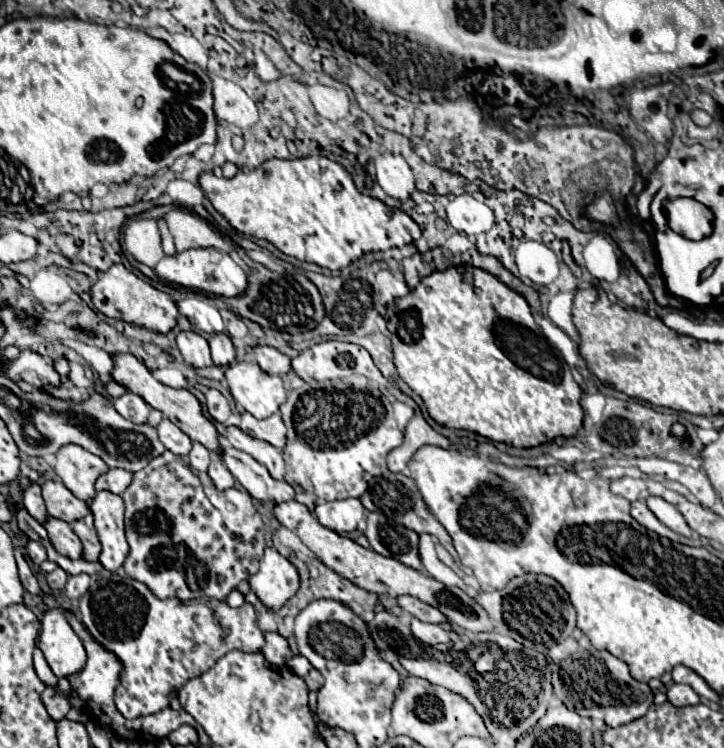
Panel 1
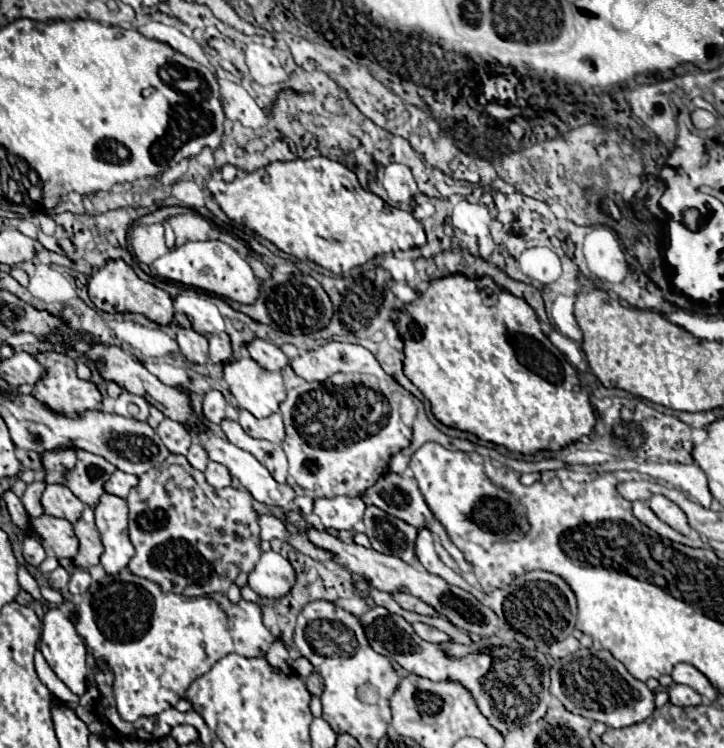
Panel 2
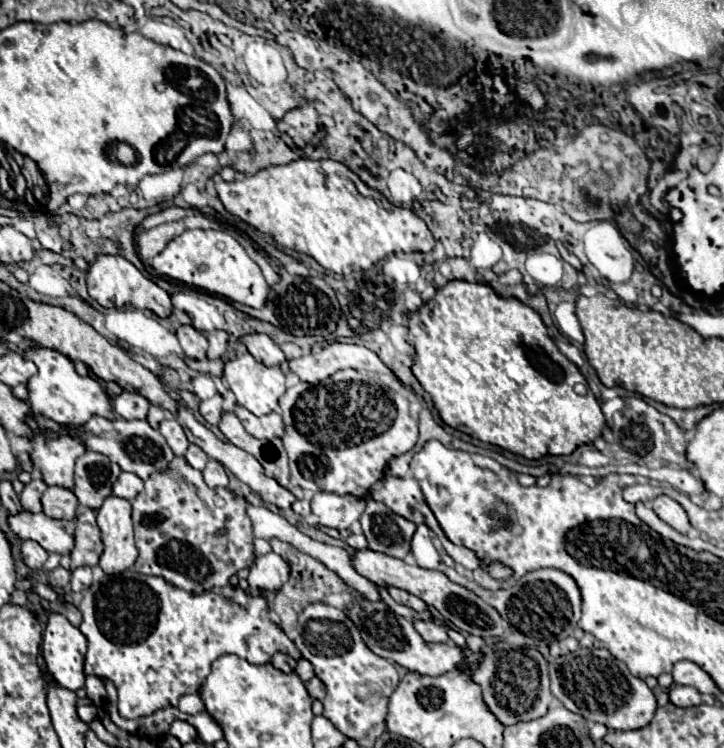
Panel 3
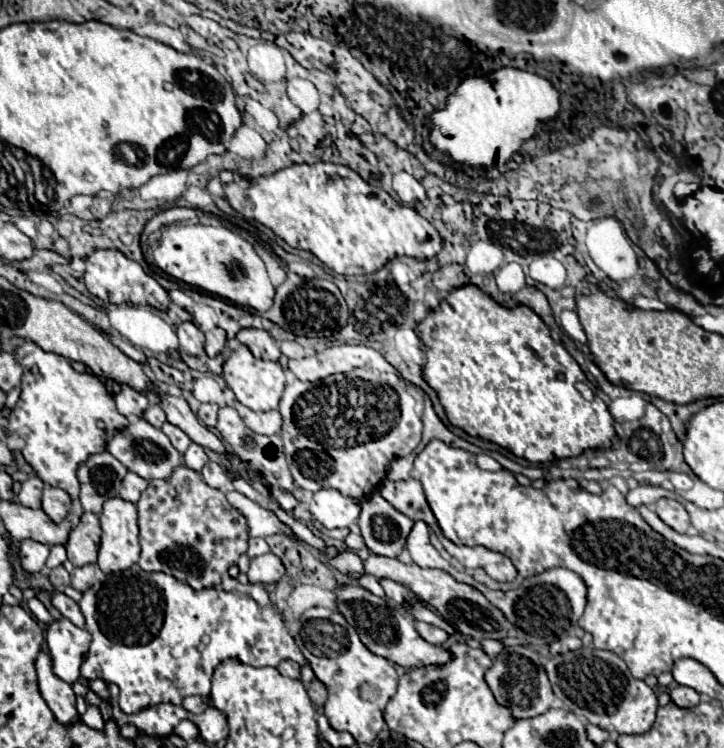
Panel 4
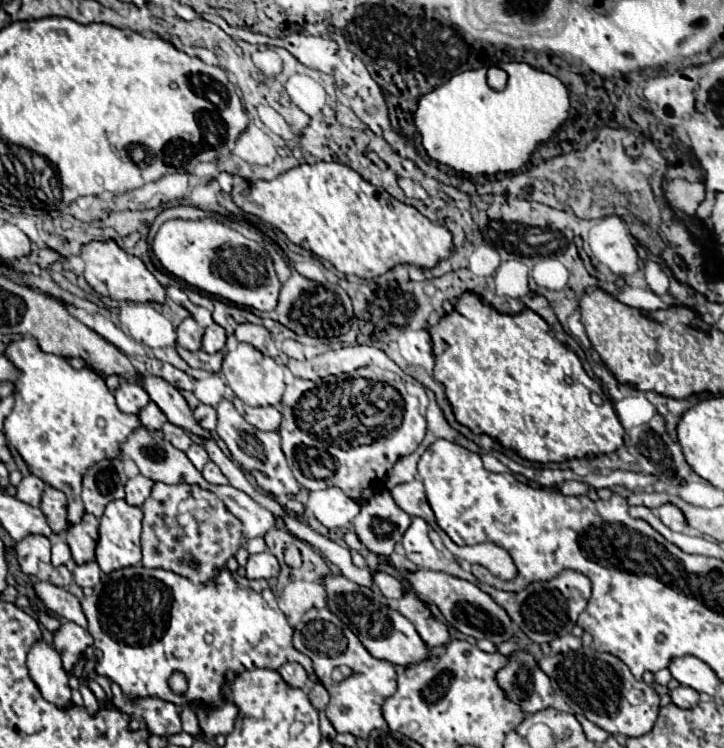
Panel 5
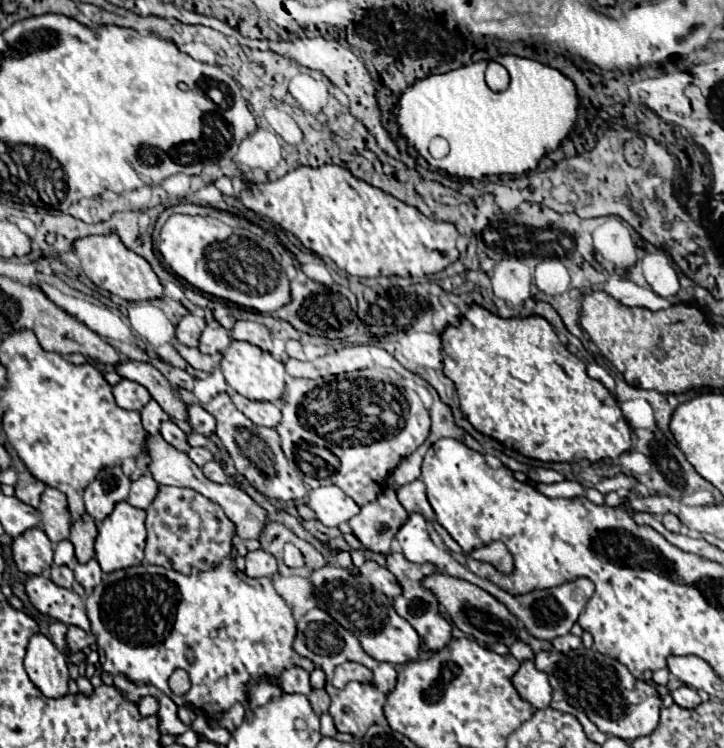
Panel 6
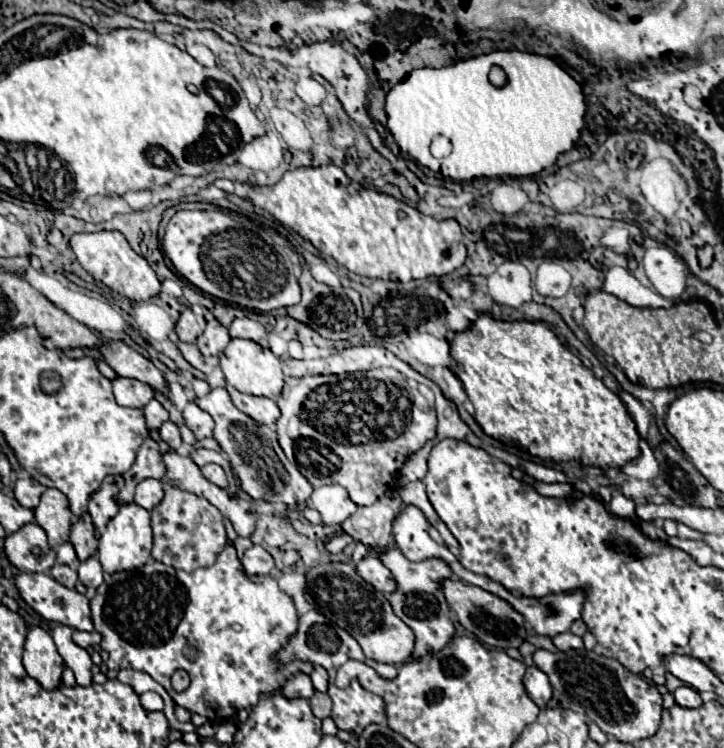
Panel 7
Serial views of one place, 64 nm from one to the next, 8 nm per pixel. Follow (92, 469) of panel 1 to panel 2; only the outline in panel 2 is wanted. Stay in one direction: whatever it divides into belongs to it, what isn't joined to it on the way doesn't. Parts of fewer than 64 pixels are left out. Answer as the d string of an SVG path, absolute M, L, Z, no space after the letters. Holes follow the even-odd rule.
M78 450L78 460L74 470L66 474L66 486L74 492L74 496L90 508L96 508L100 496L104 494L104 484L116 472L116 466L86 450Z

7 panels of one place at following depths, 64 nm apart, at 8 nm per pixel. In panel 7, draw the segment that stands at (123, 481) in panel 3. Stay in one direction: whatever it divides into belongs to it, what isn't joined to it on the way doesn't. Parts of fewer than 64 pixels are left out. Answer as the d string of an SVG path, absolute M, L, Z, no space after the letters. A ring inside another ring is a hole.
M142 480L136 486L136 494L134 494L134 502L142 508L146 508L148 512L152 512L152 508L156 508L156 504L160 504L160 500L164 498L164 482L162 480Z

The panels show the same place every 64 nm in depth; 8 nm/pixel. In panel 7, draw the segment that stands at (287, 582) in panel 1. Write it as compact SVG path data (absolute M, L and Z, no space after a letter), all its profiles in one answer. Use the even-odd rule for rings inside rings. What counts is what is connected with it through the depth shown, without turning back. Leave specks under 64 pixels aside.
M252 546L244 552L242 566L246 574L270 574L274 570L274 560L262 546Z

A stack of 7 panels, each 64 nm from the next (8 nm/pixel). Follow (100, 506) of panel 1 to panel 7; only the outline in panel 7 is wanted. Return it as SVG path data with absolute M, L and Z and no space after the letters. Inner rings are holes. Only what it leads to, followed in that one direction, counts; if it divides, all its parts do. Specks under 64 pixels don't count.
M138 504L120 506L120 512L116 518L112 518L106 526L106 530L100 536L98 546L98 560L104 568L104 572L124 572L132 568L142 568L152 558L152 524L150 524L150 512L140 508Z

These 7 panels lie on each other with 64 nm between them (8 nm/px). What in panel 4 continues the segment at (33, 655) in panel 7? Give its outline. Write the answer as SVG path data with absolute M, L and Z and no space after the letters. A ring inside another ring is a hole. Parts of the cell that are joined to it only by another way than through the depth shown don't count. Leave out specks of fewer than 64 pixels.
M40 650L34 662L36 674L38 674L38 686L42 692L42 698L54 712L58 722L74 722L78 720L76 712L76 694L72 692L72 686L64 680L60 680L52 672L52 656L48 656L46 650Z

